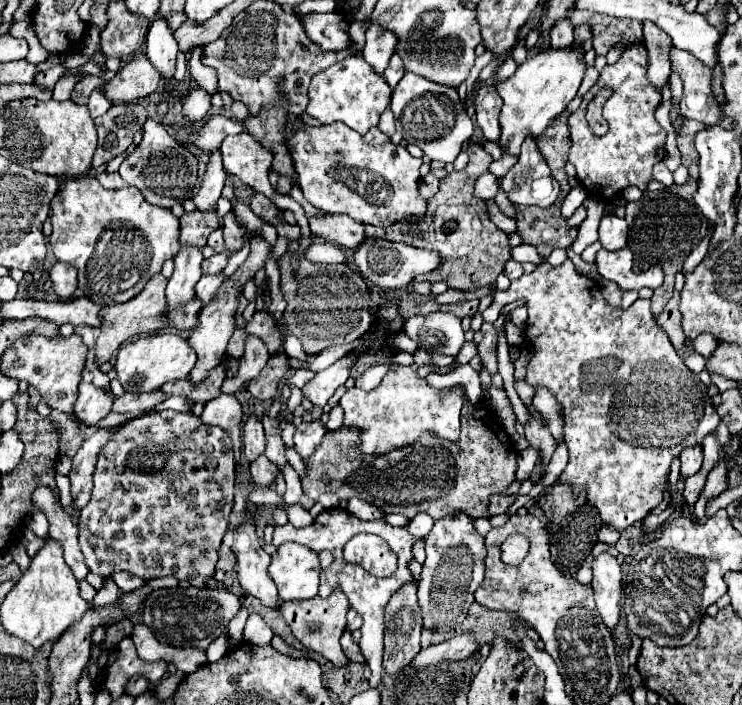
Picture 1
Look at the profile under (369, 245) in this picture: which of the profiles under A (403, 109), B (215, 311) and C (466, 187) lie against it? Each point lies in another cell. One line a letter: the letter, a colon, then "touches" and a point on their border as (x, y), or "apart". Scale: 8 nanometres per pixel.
A: apart
B: apart
C: touches (414, 246)

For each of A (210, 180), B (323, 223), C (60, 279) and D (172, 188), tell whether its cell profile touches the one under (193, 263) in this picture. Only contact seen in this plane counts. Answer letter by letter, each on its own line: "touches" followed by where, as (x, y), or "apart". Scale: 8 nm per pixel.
A: apart
B: apart
C: apart
D: apart

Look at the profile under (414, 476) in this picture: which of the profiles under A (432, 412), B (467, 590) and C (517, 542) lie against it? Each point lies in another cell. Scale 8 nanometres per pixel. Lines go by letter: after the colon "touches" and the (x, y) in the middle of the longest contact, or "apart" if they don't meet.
A: touches (413, 442)
B: touches (456, 514)
C: apart

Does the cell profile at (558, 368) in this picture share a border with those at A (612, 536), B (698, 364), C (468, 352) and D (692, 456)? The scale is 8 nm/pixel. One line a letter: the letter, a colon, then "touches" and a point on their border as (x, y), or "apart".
A: touches (613, 527)
B: touches (686, 365)
C: apart
D: touches (688, 446)

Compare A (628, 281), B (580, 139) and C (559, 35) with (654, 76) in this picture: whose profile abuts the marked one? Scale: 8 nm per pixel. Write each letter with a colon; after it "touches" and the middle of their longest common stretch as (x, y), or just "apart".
A: apart
B: touches (646, 69)
C: apart

